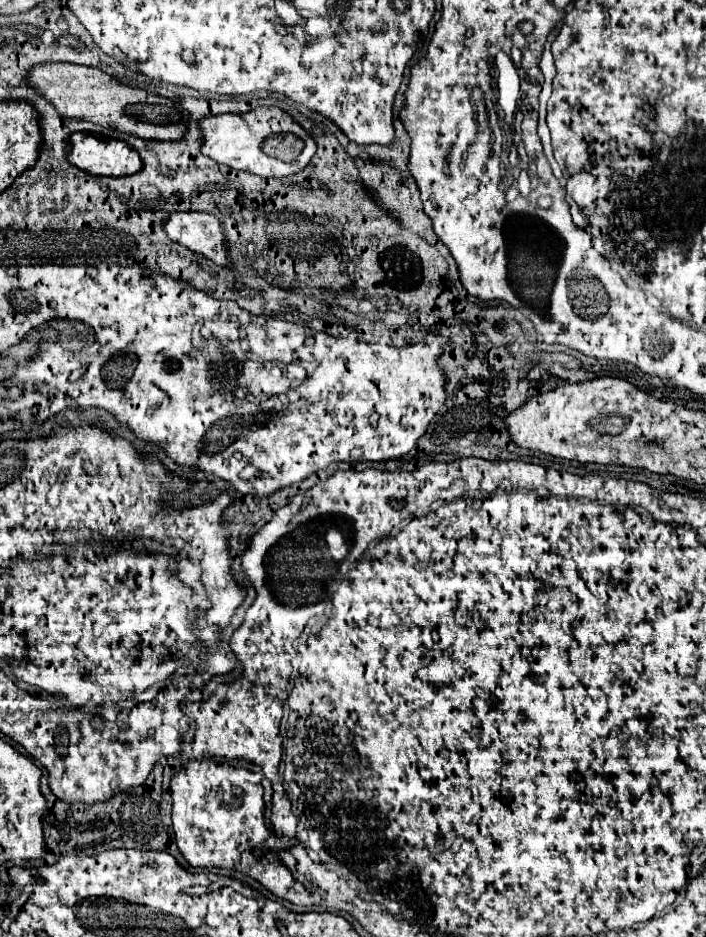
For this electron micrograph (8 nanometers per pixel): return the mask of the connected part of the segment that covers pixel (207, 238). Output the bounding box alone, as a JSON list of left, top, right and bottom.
[163,211,227,267]

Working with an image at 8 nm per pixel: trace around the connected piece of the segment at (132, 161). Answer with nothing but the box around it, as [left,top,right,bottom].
[67,133,141,177]

